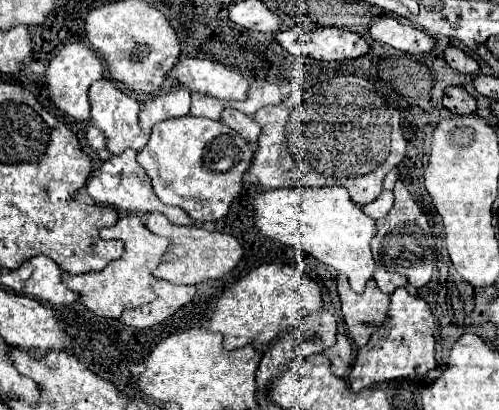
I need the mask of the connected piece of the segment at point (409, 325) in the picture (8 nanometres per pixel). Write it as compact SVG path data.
M397 289L391 295L391 307L387 319L389 321L385 323L385 327L381 327L375 335L371 335L369 343L357 351L349 375L349 385L353 391L361 391L365 387L389 379L427 375L431 369L437 367L435 337L433 337L435 317L429 303L423 297L411 295L407 289Z

